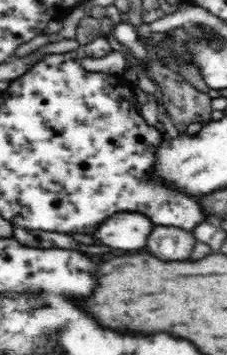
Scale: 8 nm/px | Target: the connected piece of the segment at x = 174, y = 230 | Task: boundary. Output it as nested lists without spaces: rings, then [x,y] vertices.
[[[154,225],[151,235],[147,237],[147,249],[163,261],[187,259],[193,247],[195,237],[189,231],[183,231],[175,226]]]

